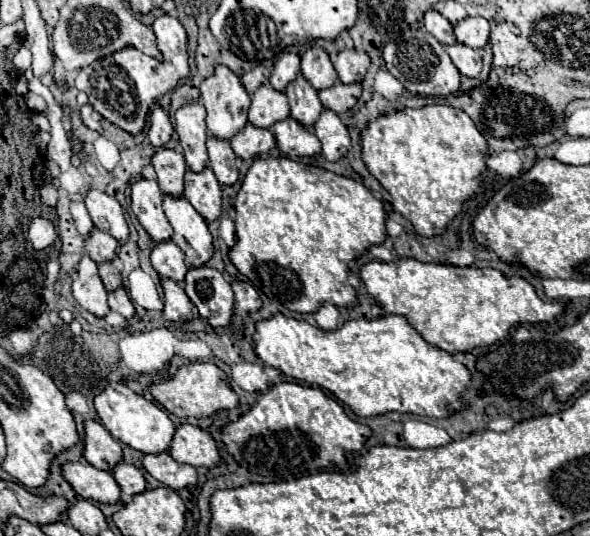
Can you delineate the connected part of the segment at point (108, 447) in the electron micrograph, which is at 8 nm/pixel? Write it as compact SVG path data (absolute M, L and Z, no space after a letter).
M85 421L85 447L83 457L97 469L111 471L123 457L119 441L111 437L111 433L99 421Z

